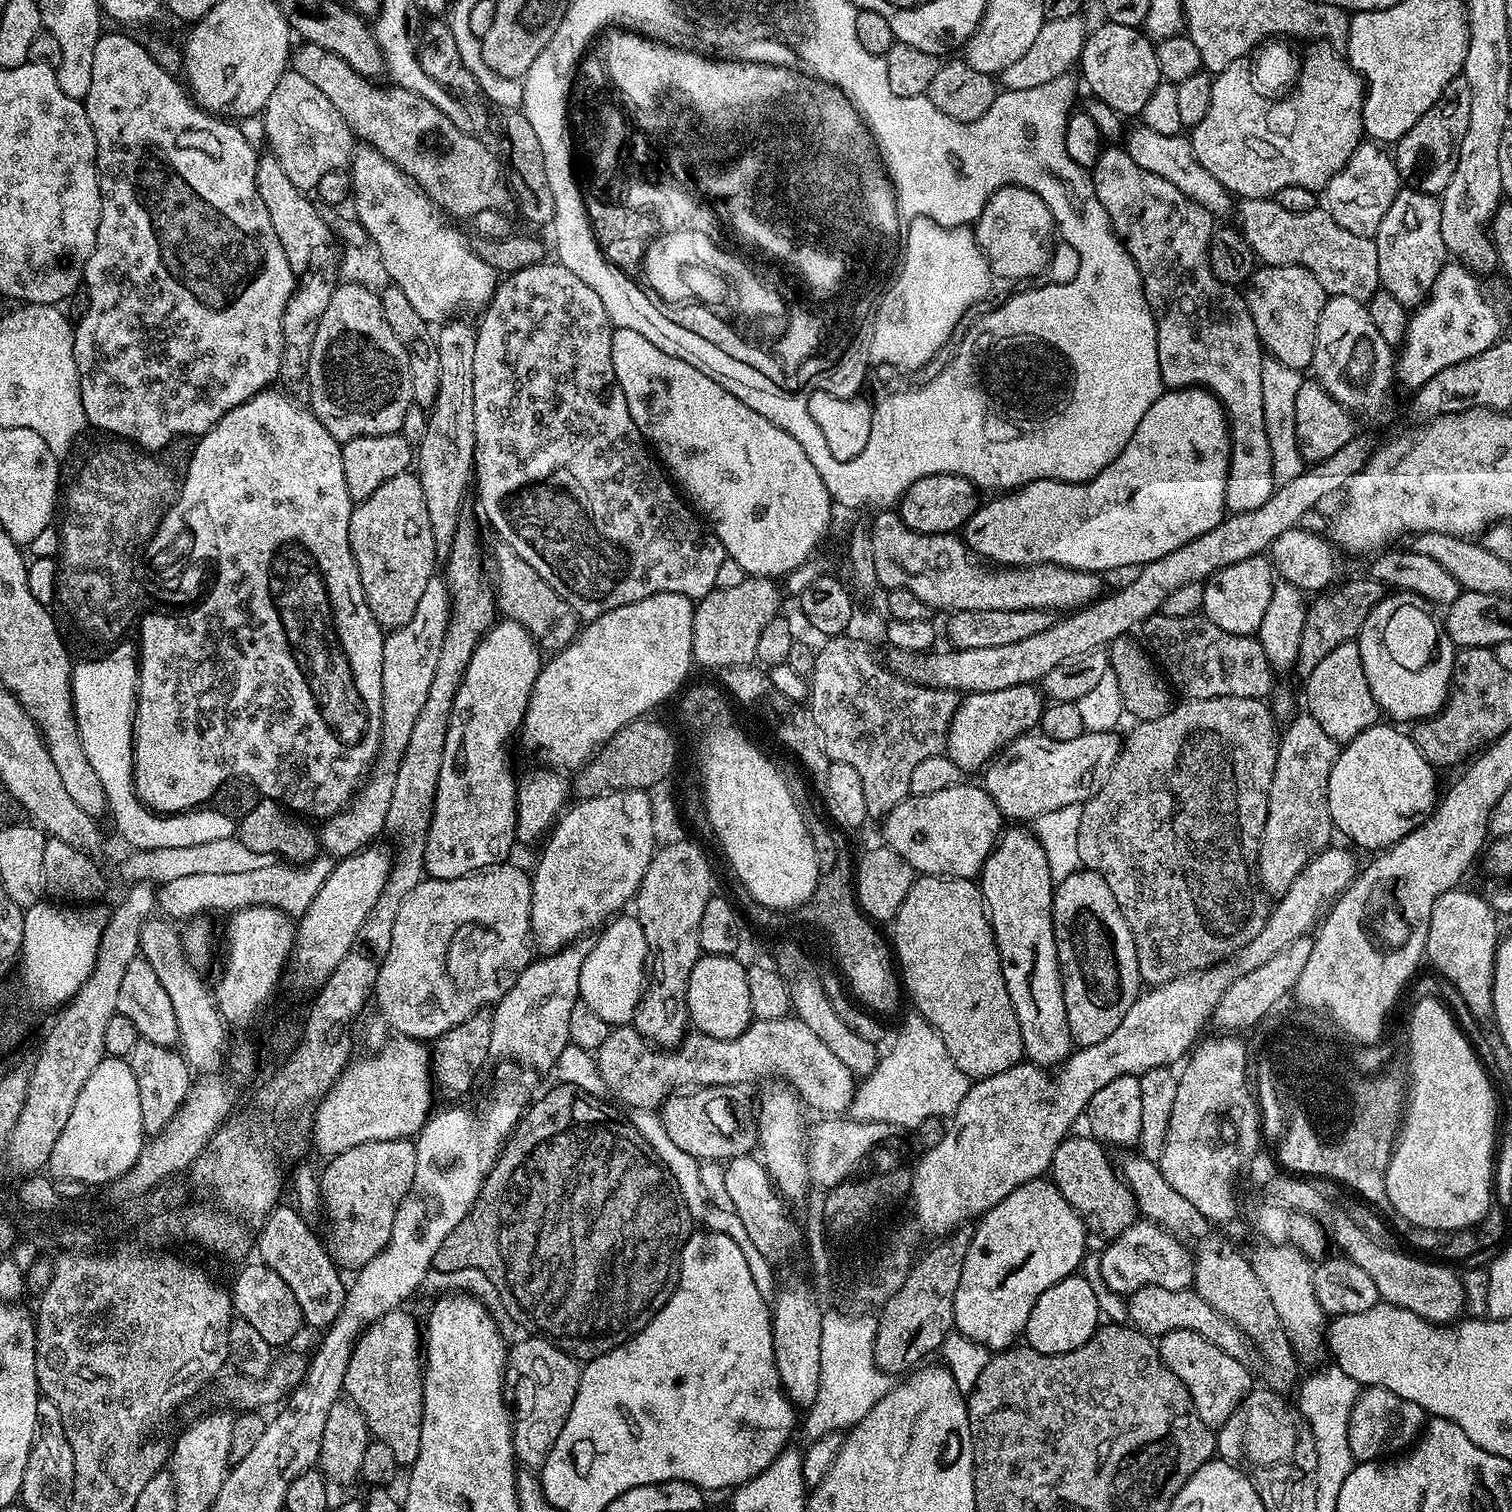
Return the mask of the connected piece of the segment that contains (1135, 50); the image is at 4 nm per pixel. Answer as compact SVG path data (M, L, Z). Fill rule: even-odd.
M1103 22L1089 31L1084 38L1078 61L1082 84L1089 88L1095 99L1106 102L1125 118L1139 117L1150 94L1160 85L1158 54L1155 43L1139 27L1131 28L1121 24ZM1084 75L1084 80L1083 76Z

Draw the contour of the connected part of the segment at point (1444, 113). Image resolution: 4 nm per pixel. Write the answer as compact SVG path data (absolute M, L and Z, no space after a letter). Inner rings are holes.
M1463 74L1455 76L1438 94L1438 102L1406 130L1401 140L1394 145L1396 169L1400 171L1400 179L1409 188L1417 188L1420 192L1442 194L1454 178L1454 170L1458 166L1462 138L1466 135L1466 126L1470 122L1470 82L1466 82Z

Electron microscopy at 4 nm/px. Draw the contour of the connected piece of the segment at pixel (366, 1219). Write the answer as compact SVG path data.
M411 1139L375 1140L362 1142L362 1146L354 1146L342 1154L331 1157L319 1173L320 1199L323 1211L328 1211L328 1224L332 1227L332 1244L330 1252L337 1265L345 1264L351 1270L358 1270L370 1258L377 1256L386 1246L390 1238L390 1230L394 1226L396 1208L406 1198L414 1182L414 1162L416 1161L416 1145Z

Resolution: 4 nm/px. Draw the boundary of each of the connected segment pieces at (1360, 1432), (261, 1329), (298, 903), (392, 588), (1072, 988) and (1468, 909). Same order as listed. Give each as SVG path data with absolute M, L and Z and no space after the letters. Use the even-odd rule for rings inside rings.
M1365 1387L1354 1402L1350 1414L1348 1441L1353 1461L1376 1462L1381 1458L1403 1453L1416 1443L1420 1433L1424 1431L1425 1423L1426 1413L1422 1406L1418 1406L1418 1402L1406 1402L1406 1398L1398 1398L1398 1394L1385 1388Z
M261 1262L248 1264L232 1280L230 1287L232 1307L235 1315L241 1320L250 1322L262 1338L273 1346L288 1344L300 1332L300 1327L306 1324L302 1310L298 1306L298 1298L294 1298L294 1290L282 1282L282 1278Z
M320 854L305 865L273 862L266 868L245 873L189 874L157 887L157 907L163 915L174 920L190 920L206 914L204 912L208 910L233 912L240 908L249 908L250 905L268 905L293 918L299 918L309 908L322 883L333 872L334 864L333 857Z
M415 471L394 474L390 482L382 482L370 498L359 501L350 514L350 550L354 554L354 562L358 566L358 574L362 578L362 590L366 594L366 602L379 622L381 628L391 630L406 626L410 618L414 618L414 610L426 591L426 582L434 578L432 572L438 563L434 530L430 526L430 514L426 514L426 498L422 498L422 482Z
M1087 870L1070 874L1070 878L1055 885L1052 921L1070 1034L1077 1045L1094 1046L1094 1042L1102 1042L1102 1038L1110 1038L1118 1030L1126 1010L1134 1006L1142 991L1130 926L1122 918L1110 886L1098 873Z
M1457 886L1449 892L1443 892L1434 902L1434 910L1430 910L1424 955L1427 963L1432 963L1452 983L1453 990L1460 995L1469 1014L1484 1020L1492 1016L1492 978L1498 943L1498 916L1483 895L1475 896L1462 889Z

